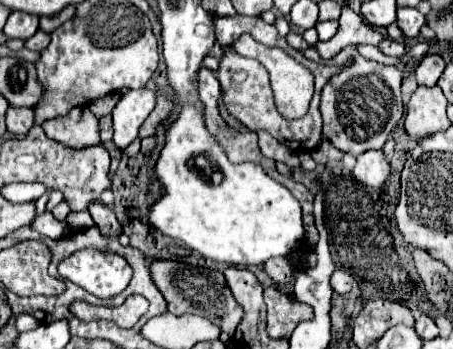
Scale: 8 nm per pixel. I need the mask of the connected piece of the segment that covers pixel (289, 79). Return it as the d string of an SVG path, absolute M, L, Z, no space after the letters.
M241 35L233 43L233 51L248 58L259 59L262 56L261 63L269 71L271 87L275 93L275 105L277 105L281 115L285 115L287 119L297 119L297 117L303 117L307 113L311 97L313 97L313 73L307 67L297 63L291 55L287 55L279 47L267 47L257 42L251 35Z

